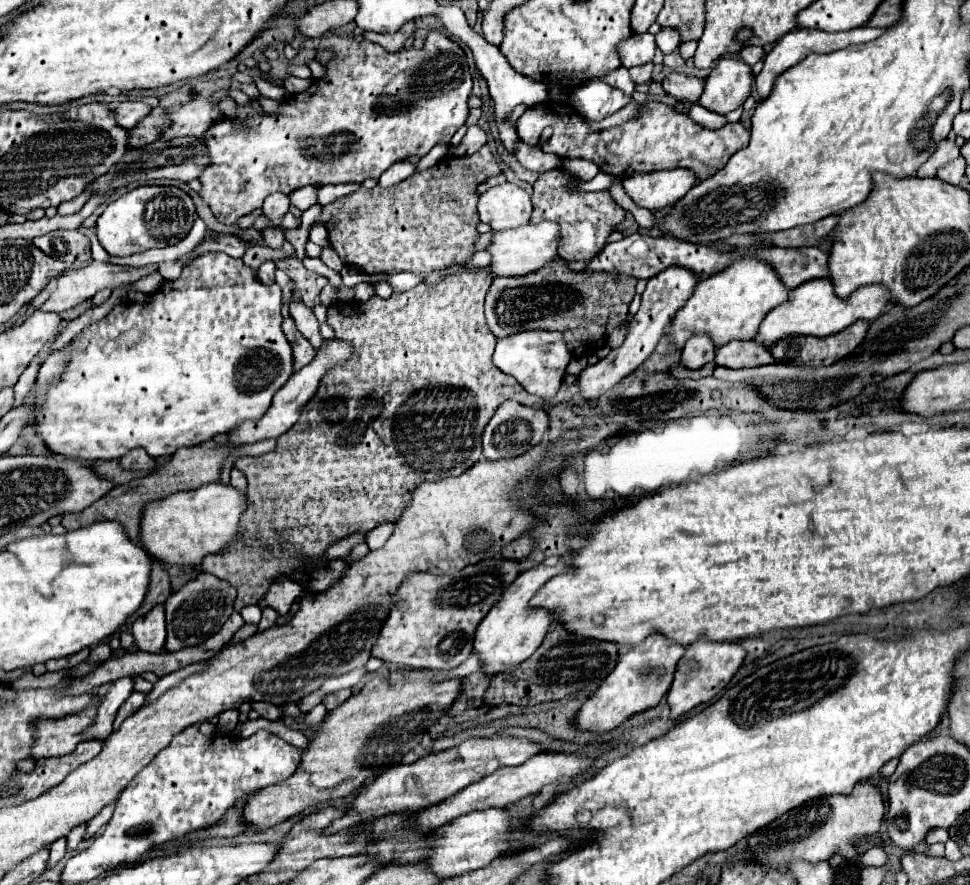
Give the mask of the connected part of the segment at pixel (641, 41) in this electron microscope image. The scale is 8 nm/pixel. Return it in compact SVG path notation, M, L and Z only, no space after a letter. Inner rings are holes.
M650 32L634 34L632 38L618 44L618 54L620 54L622 66L626 68L652 62L654 52L656 52L656 38Z

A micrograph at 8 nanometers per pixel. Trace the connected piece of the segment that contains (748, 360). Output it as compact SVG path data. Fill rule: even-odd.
M732 340L730 344L724 344L716 350L716 364L726 368L746 368L770 362L774 362L772 354L756 340Z

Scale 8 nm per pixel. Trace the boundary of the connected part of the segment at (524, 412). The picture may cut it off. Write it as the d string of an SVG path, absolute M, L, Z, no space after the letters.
M506 400L498 406L496 414L490 418L490 422L484 428L482 434L482 454L488 460L502 460L502 458L512 458L520 456L522 452L528 452L532 446L540 444L548 432L548 414L538 408L528 408L520 402Z

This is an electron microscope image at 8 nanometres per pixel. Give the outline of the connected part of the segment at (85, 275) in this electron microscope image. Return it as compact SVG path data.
M90 262L88 266L84 266L80 270L58 276L56 288L50 294L50 298L42 304L42 310L46 310L46 312L64 312L68 308L78 306L86 298L92 298L96 292L100 292L104 288L114 290L122 284L132 284L132 282L144 278L144 276L154 274L154 272L158 272L158 264L148 264L148 266L142 266L142 268L126 268L126 266L116 266L116 264L108 264L108 262Z

